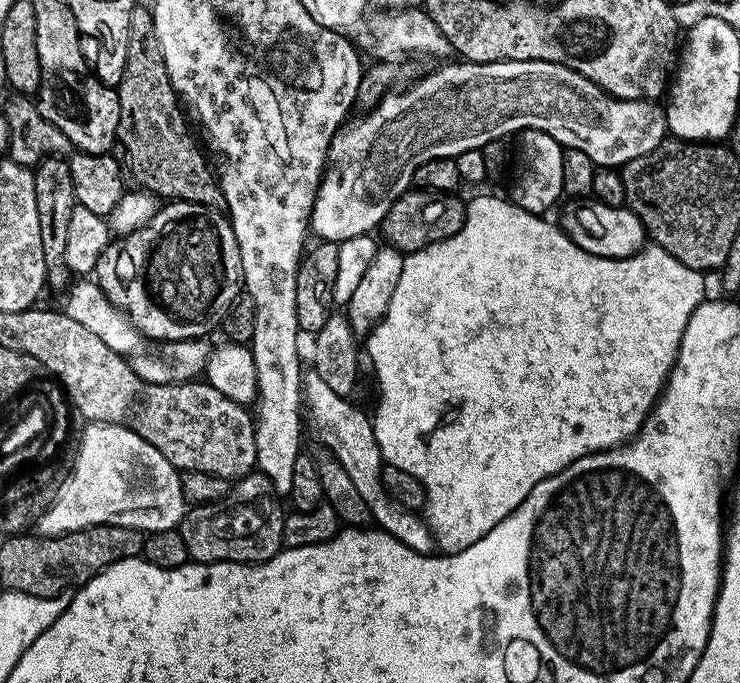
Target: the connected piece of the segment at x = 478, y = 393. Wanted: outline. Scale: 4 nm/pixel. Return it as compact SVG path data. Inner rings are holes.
M476 196L472 201L469 199L466 204L464 225L462 230L458 230L458 234L454 234L445 240L434 242L417 252L410 252L405 255L404 265L402 266L402 278L398 278L398 290L394 290L394 298L390 298L390 306L386 310L386 314L366 337L366 343L368 343L368 348L366 344L366 356L367 359L368 356L372 359L372 364L376 367L376 380L380 383L381 396L380 405L376 408L376 416L374 412L371 422L374 438L380 447L383 463L398 466L398 470L412 472L414 478L418 478L418 482L422 482L425 498L422 516L427 523L428 529L432 532L435 547L441 553L461 552L470 546L474 546L474 542L478 542L486 534L490 534L490 530L494 530L494 526L498 526L498 522L502 522L502 518L510 515L528 497L530 490L534 490L534 486L538 486L540 480L562 472L566 466L570 466L570 462L574 462L586 454L605 452L607 448L618 448L621 444L631 440L640 431L641 426L644 425L644 419L650 415L652 408L656 405L657 396L664 391L664 383L668 380L670 370L676 361L678 346L682 342L682 334L686 330L686 322L690 322L690 314L694 314L694 310L706 298L704 284L700 280L703 280L701 273L690 270L690 266L682 266L682 262L678 262L678 258L666 254L666 250L662 250L654 243L649 243L632 256L595 256L590 254L578 247L564 233L564 229L560 227L559 223L552 221L551 224L548 218L530 214L526 210L522 210L522 206L513 204L511 199L504 197L503 200L500 196Z

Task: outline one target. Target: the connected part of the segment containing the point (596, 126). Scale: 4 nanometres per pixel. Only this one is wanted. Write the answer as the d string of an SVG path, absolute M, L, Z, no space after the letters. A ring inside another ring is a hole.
M499 60L498 62L490 62L489 64L469 64L467 62L456 62L460 64L448 63L452 62L441 63L444 64L441 68L436 68L429 76L422 77L417 84L410 85L405 92L389 91L380 97L371 111L362 115L364 117L361 120L354 121L355 119L353 119L351 122L345 123L340 131L336 133L336 137L332 140L332 145L328 147L328 163L321 175L320 187L316 189L316 201L312 206L312 214L310 217L311 231L315 235L317 232L320 235L317 237L321 241L339 242L341 240L369 235L373 230L379 229L380 224L390 210L390 206L394 206L397 198L403 192L409 191L413 187L411 176L414 174L414 170L418 170L418 166L422 166L422 162L430 162L434 158L455 158L475 148L482 150L491 140L504 140L508 138L511 132L513 134L519 134L528 128L542 130L546 134L550 134L550 138L554 138L565 149L573 148L574 150L582 150L582 154L587 154L597 166L614 169L619 169L626 162L630 162L634 158L642 158L646 154L653 152L663 142L668 132L668 118L665 109L659 103L650 100L618 100L615 96L609 96L608 93L603 92L594 82L590 82L590 78L586 78L582 74L578 74L561 64L542 62L541 60Z

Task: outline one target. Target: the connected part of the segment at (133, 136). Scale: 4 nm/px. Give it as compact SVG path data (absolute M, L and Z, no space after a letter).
M137 6L130 10L126 66L118 91L120 117L115 147L131 183L133 180L137 189L151 192L157 198L165 196L163 199L168 202L188 200L207 208L223 209L224 195L217 177L214 172L212 176L207 158L188 133L185 109L170 82L170 74L166 74L166 62L162 62L162 46L158 46L151 7Z

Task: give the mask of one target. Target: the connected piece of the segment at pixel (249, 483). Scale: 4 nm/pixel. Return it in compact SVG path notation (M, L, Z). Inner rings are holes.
M259 470L240 477L229 487L227 494L216 504L197 504L189 507L180 519L178 531L186 542L189 557L197 564L213 564L229 560L235 564L261 564L281 551L284 542L285 509L280 509L281 501L272 491L272 484Z

